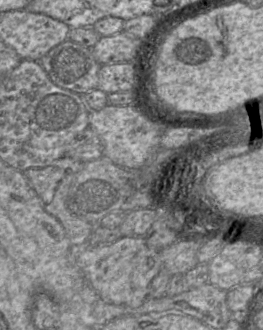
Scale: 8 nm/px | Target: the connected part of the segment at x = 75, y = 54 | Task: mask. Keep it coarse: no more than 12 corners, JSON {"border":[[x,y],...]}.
{"border":[[66,39],[39,62],[51,81],[84,94],[101,65],[92,48]]}

